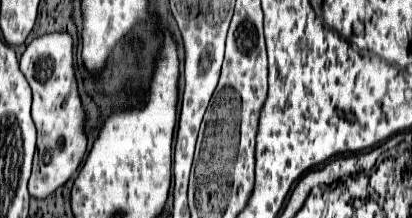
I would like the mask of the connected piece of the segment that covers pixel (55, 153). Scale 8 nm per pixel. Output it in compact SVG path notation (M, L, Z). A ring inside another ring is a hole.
M50 33L34 39L20 57L20 69L32 87L32 119L38 129L38 149L34 155L28 191L32 197L44 199L62 187L86 157L86 111L80 101L74 63L74 39L70 33Z

